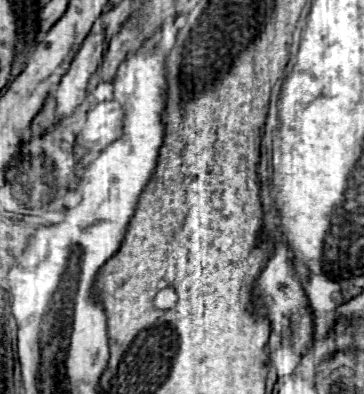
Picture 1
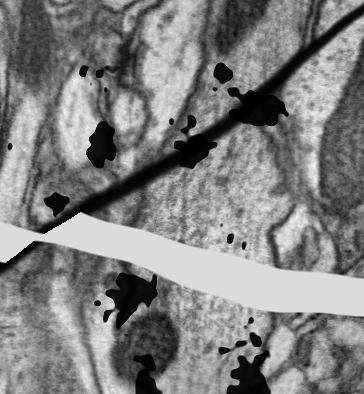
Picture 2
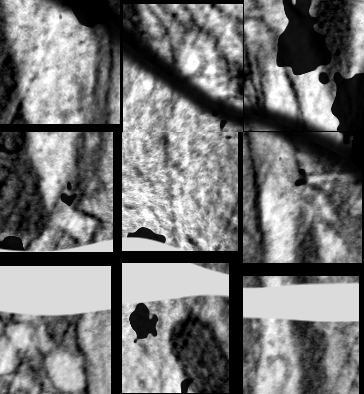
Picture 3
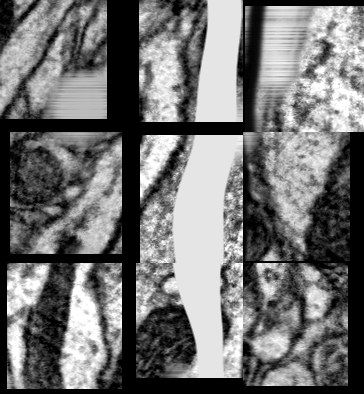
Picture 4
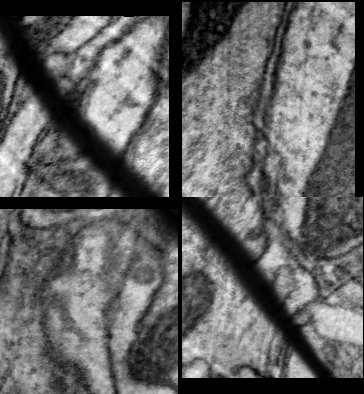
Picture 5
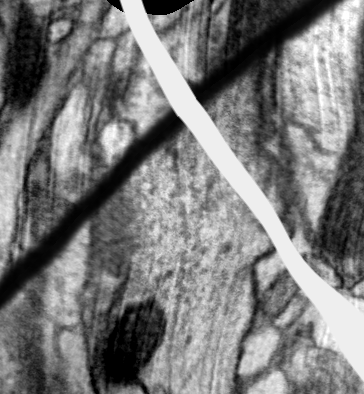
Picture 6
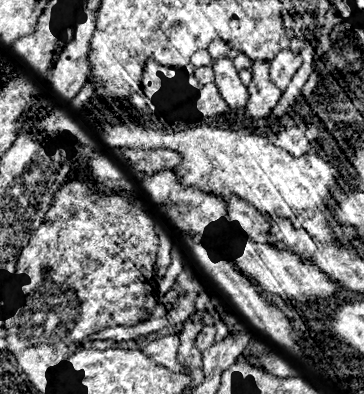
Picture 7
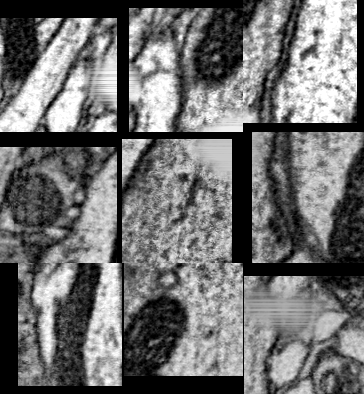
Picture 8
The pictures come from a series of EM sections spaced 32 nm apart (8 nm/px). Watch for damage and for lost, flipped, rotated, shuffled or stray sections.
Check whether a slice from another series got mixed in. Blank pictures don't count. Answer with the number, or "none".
7

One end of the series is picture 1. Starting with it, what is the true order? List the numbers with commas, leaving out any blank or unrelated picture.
1, 4, 8, 3, 6, 5, 2

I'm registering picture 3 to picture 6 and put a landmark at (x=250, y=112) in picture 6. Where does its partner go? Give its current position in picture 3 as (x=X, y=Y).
(x=113, y=109)

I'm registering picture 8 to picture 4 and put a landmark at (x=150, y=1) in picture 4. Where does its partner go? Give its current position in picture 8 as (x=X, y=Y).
(x=147, y=14)

